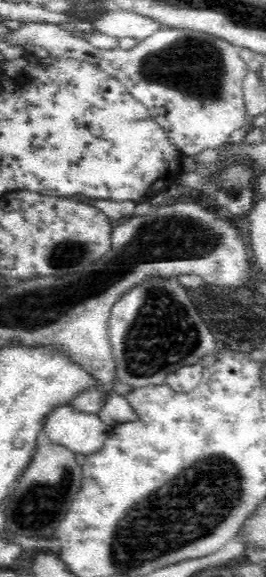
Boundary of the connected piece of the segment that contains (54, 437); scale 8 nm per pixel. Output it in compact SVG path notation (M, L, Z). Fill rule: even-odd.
M63 404L53 409L43 425L46 442L64 445L73 453L92 455L111 435L112 427L106 425L99 414L82 413L72 405Z

